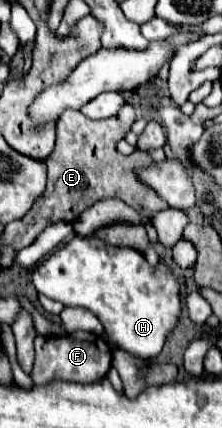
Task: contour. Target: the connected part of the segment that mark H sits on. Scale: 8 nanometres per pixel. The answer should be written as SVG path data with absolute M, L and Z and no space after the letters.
M77 235L35 267L33 283L41 295L63 305L77 305L93 311L105 327L109 343L143 361L161 353L165 337L175 327L181 307L177 281L163 263L153 271L147 259L135 249L113 247Z

